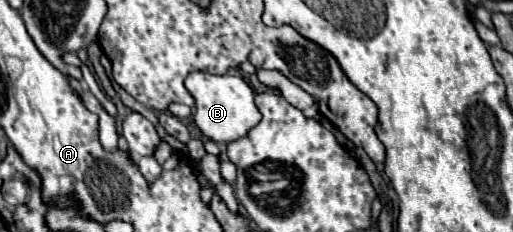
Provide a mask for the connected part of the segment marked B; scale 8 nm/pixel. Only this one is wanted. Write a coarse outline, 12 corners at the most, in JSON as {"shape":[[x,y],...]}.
{"shape":[[189,73],[195,125],[231,143],[261,121],[237,75]]}

